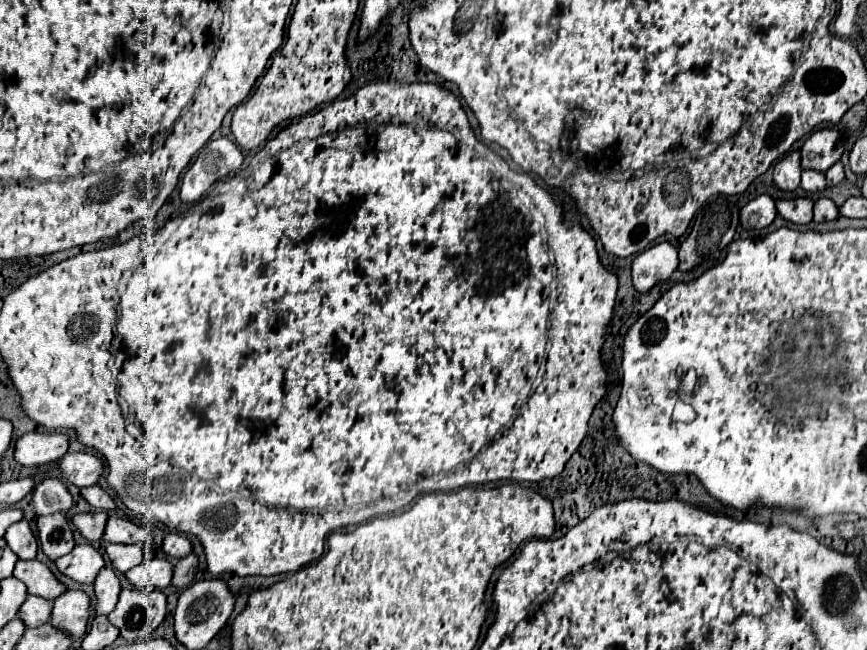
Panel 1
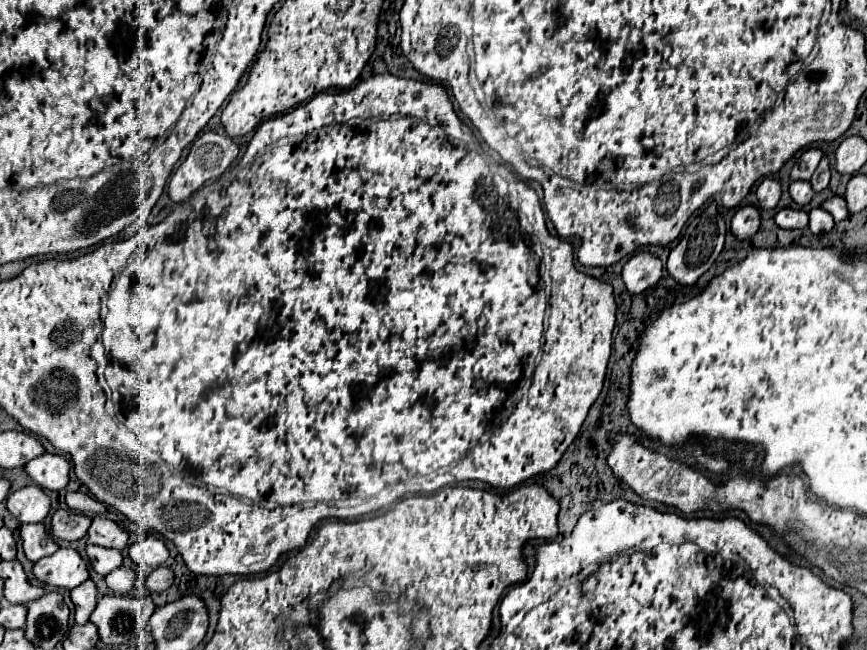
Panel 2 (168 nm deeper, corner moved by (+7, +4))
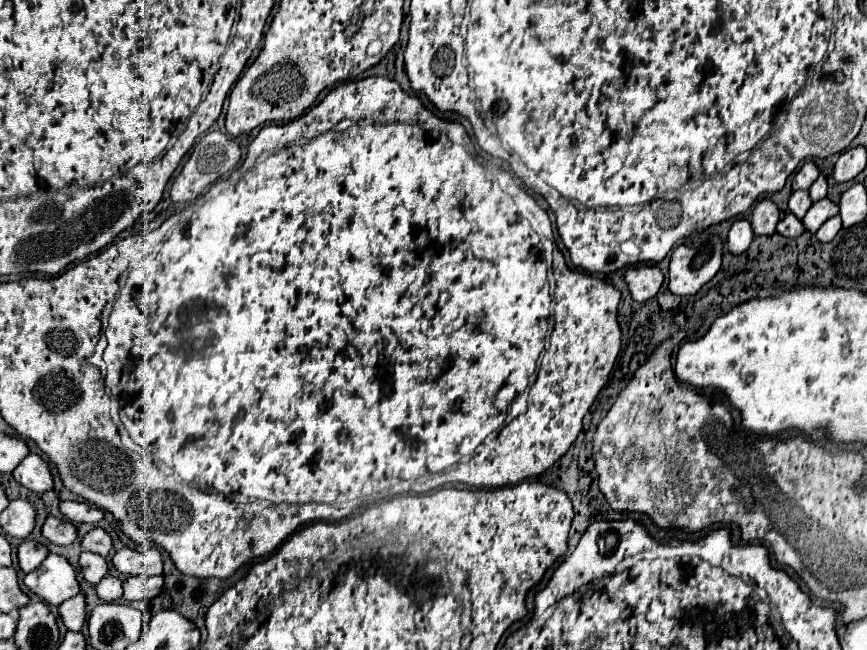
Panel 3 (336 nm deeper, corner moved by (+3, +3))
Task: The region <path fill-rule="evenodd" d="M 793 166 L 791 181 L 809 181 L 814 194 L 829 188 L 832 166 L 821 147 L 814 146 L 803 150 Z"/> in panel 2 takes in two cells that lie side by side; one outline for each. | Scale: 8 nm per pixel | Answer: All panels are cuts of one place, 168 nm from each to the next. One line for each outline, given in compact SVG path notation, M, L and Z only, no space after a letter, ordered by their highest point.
M818 146L803 150L798 160L795 161L794 167L792 167L791 181L809 181L818 168L823 155L825 155L825 152Z
M825 154L822 156L818 168L816 168L816 171L812 174L812 178L809 180L810 186L814 190L814 194L829 188L831 170L832 166L829 164L829 157Z

